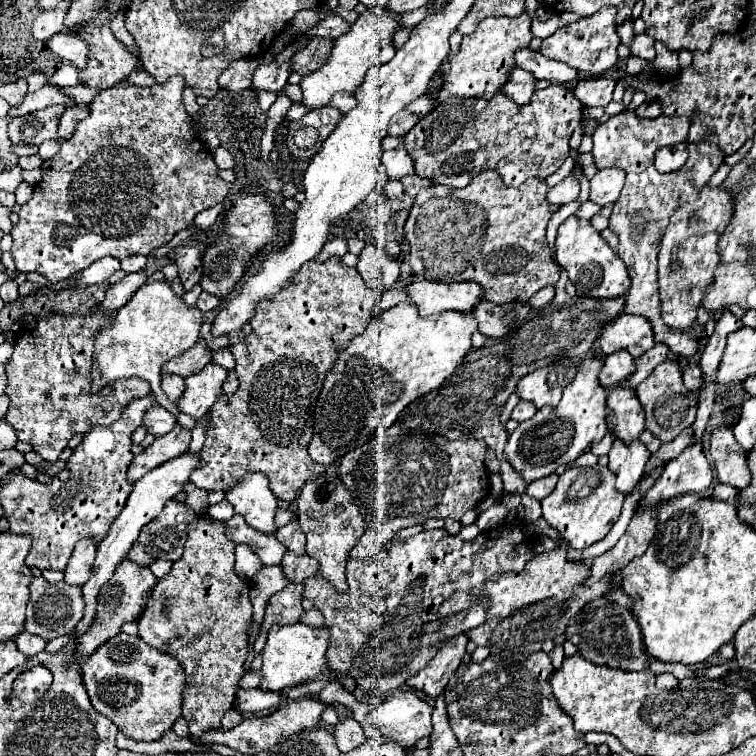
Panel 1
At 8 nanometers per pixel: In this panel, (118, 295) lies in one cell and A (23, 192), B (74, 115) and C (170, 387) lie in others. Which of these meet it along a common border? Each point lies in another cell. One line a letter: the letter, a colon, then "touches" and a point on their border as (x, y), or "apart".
A: apart
B: apart
C: apart

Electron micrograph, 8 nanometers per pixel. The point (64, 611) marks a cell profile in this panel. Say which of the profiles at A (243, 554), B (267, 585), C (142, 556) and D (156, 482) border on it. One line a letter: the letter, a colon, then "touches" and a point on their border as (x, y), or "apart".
A: apart
B: apart
C: apart
D: touches (83, 610)

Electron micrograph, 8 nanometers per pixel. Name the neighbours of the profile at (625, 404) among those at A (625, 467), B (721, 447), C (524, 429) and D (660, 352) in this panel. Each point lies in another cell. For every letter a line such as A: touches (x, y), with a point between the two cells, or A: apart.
A: touches (625, 442)
B: apart
C: touches (609, 410)
D: touches (627, 387)

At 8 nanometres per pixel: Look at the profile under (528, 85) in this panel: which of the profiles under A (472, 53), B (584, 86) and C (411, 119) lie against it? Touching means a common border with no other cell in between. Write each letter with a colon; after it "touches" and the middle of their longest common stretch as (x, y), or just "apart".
A: touches (507, 78)
B: apart
C: apart

